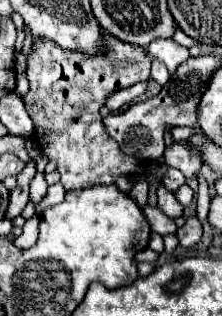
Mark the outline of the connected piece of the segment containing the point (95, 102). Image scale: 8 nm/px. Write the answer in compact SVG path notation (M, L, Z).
M102 31L104 53L88 57L82 51L66 53L60 45L48 39L34 39L32 53L26 57L26 79L30 91L22 97L26 111L34 121L34 135L42 153L58 163L58 173L66 191L88 189L94 185L114 185L118 177L128 179L150 179L156 181L158 205L170 217L176 219L182 215L182 205L170 189L150 171L148 163L136 157L128 157L120 151L118 143L106 133L100 107L106 105L106 99L126 87L132 87L140 81L150 79L150 53L142 47L124 43L114 35Z

